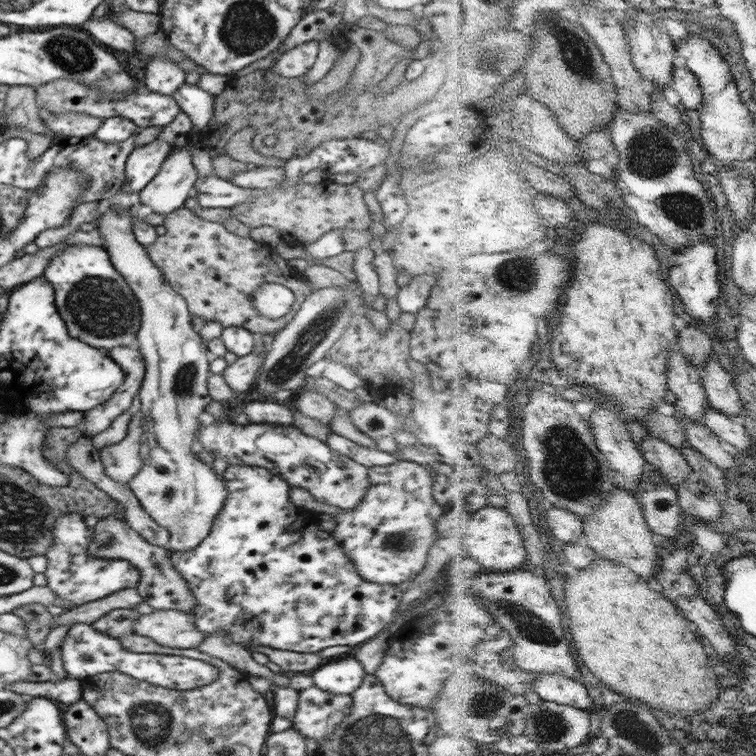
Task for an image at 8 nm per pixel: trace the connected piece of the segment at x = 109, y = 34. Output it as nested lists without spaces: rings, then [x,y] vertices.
[[[90,18],[85,23],[82,23],[82,28],[87,30],[90,36],[102,42],[103,45],[108,44],[112,50],[124,51],[128,52],[128,54],[138,53],[135,45],[138,38],[127,28],[110,18]]]

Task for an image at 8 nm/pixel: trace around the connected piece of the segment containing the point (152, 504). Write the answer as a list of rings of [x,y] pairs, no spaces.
[[[104,208],[98,221],[97,228],[102,235],[103,248],[110,256],[110,263],[128,282],[142,311],[141,326],[136,338],[139,342],[138,350],[144,356],[145,364],[144,380],[138,393],[141,402],[139,411],[142,412],[142,420],[145,423],[144,433],[146,433],[145,440],[142,442],[144,466],[128,482],[128,486],[150,518],[170,532],[170,540],[166,548],[172,552],[192,550],[210,534],[214,518],[222,510],[228,498],[223,475],[216,474],[212,466],[204,465],[196,457],[195,452],[198,448],[196,433],[201,426],[198,416],[213,400],[206,385],[208,376],[212,374],[209,369],[212,357],[200,333],[192,327],[192,314],[188,310],[184,297],[170,287],[158,267],[146,255],[144,246],[138,243],[132,232],[132,222],[137,221],[132,221],[119,211],[108,208]]]

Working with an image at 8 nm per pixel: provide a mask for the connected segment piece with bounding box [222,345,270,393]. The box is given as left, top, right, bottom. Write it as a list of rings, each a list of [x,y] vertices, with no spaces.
[[[266,345],[262,353],[250,353],[238,357],[234,363],[227,366],[222,373],[222,377],[224,377],[228,386],[234,389],[234,392],[246,392],[251,388],[252,384],[256,382],[256,376],[269,350],[270,346]]]

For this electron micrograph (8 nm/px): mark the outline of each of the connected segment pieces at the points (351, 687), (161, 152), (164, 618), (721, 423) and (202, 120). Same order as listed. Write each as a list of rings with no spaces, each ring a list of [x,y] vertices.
[[[349,654],[342,656],[341,658],[335,658],[335,660],[318,667],[311,678],[314,687],[323,692],[328,692],[334,695],[352,695],[358,689],[358,686],[362,685],[364,678],[367,676],[363,669],[360,661],[355,660],[352,657],[352,654]]]
[[[156,139],[146,146],[135,148],[127,159],[126,180],[120,190],[140,192],[156,177],[172,150],[170,142]]]
[[[154,609],[151,614],[140,615],[132,624],[132,631],[169,651],[194,649],[206,638],[196,631],[189,614],[180,610]]]
[[[710,406],[704,422],[708,427],[714,429],[720,438],[734,444],[740,452],[748,452],[752,448],[752,436],[748,434],[749,430],[740,419],[728,416],[720,410],[716,410],[714,406]]]
[[[181,84],[174,93],[174,100],[180,105],[182,113],[192,119],[194,132],[202,131],[214,116],[214,96],[202,90],[197,84]]]

